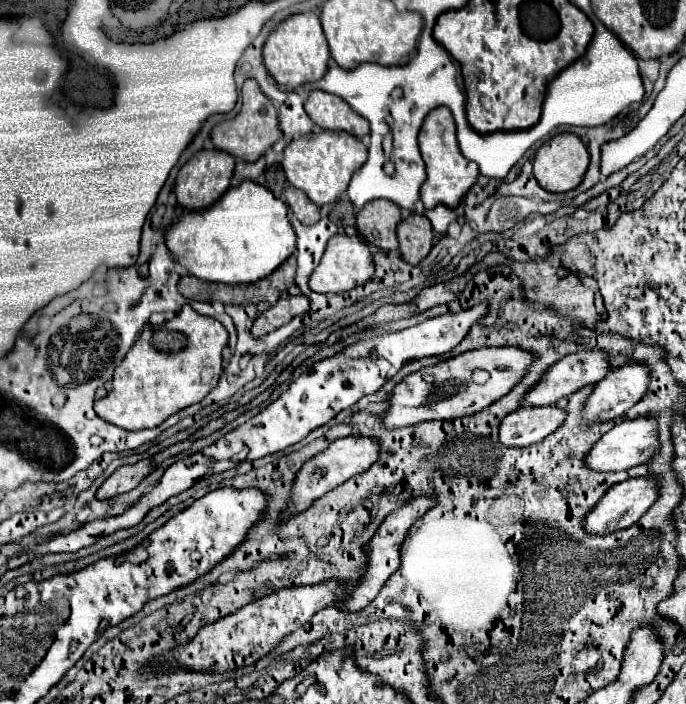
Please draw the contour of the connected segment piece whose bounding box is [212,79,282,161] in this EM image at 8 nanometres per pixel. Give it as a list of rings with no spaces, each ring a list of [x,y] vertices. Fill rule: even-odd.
[[[246,79],[244,81],[242,95],[244,95],[244,103],[242,103],[240,113],[234,119],[230,119],[230,121],[218,123],[212,129],[212,141],[214,141],[216,149],[228,151],[236,159],[256,161],[268,147],[272,147],[272,143],[276,143],[282,137],[278,111],[272,105],[272,101],[266,99],[266,95],[260,91],[260,87],[258,87],[258,83],[254,79]]]

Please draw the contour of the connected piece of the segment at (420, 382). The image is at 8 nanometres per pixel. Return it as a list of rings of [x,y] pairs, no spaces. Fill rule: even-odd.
[[[482,347],[476,351],[462,353],[458,357],[440,361],[432,369],[422,369],[420,373],[410,373],[404,383],[398,383],[388,397],[388,407],[384,411],[382,425],[386,429],[398,429],[416,425],[420,421],[434,419],[456,419],[482,411],[502,395],[506,395],[524,375],[532,361],[532,355],[516,347]],[[484,369],[490,373],[490,379],[484,385],[472,381],[472,373]]]

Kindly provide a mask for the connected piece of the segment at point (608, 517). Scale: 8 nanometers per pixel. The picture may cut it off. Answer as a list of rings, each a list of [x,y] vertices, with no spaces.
[[[628,479],[618,485],[612,485],[602,495],[602,499],[584,515],[582,529],[588,535],[606,535],[606,533],[614,533],[620,529],[628,529],[644,515],[644,511],[648,511],[648,507],[656,501],[656,495],[658,495],[658,491],[656,491],[656,483],[652,483],[652,479]]]

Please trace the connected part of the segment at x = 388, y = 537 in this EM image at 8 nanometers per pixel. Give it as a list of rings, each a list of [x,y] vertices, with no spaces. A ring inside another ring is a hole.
[[[414,497],[408,505],[404,505],[404,507],[396,509],[396,511],[392,511],[392,513],[384,519],[384,523],[378,527],[376,535],[372,537],[372,541],[370,541],[368,547],[366,547],[368,553],[370,553],[368,571],[366,571],[364,579],[358,583],[358,587],[356,587],[356,591],[352,593],[352,597],[346,601],[346,609],[348,609],[348,611],[358,611],[358,609],[362,609],[366,603],[370,603],[370,601],[376,597],[376,593],[382,589],[384,581],[386,581],[386,579],[398,569],[398,565],[400,565],[400,543],[404,541],[404,535],[406,535],[408,527],[410,527],[420,515],[424,515],[430,507],[432,507],[432,499],[428,499],[428,497]]]

